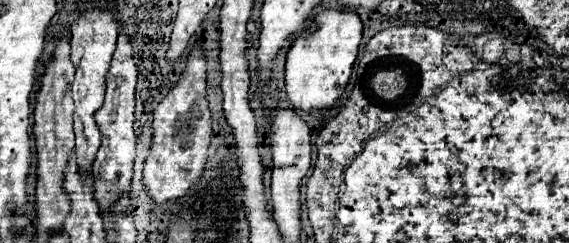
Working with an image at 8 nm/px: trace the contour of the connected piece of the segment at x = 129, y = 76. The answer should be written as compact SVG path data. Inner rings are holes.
M122 28L116 44L116 52L112 54L110 68L106 72L106 94L104 94L104 104L96 110L96 124L102 134L102 144L96 154L96 160L92 164L94 170L94 196L100 204L100 208L112 206L122 194L128 192L130 188L130 178L132 178L132 166L134 166L134 146L136 146L136 136L134 136L134 92L136 92L136 76L138 68L134 64L134 52L130 46L130 36Z

